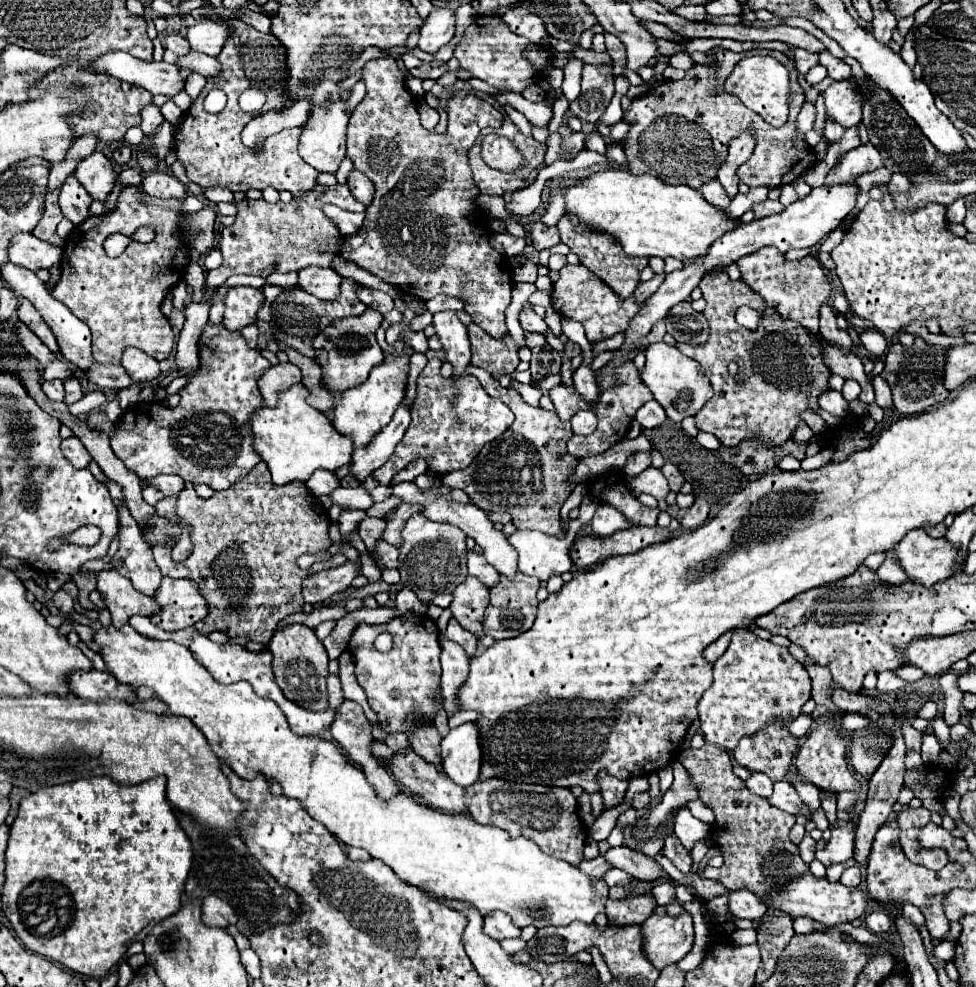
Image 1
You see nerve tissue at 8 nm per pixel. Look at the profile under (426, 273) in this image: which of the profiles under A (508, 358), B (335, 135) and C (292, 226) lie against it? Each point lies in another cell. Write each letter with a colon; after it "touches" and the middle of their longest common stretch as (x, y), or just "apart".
A: touches (487, 333)
B: touches (345, 135)
C: touches (340, 245)

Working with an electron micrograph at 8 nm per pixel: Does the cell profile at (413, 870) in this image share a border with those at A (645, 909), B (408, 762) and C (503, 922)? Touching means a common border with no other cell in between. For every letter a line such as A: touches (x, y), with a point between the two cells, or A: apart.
A: touches (604, 905)
B: touches (443, 810)
C: touches (507, 916)

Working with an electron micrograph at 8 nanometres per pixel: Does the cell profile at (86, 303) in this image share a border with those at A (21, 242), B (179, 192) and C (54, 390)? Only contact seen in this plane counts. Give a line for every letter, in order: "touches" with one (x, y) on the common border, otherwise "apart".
A: touches (62, 255)
B: touches (158, 197)
C: apart

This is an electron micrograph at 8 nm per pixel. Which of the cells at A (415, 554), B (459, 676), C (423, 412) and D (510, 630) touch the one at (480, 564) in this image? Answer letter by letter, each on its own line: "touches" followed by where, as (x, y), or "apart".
A: touches (466, 563)
B: apart
C: apart
D: touches (497, 583)

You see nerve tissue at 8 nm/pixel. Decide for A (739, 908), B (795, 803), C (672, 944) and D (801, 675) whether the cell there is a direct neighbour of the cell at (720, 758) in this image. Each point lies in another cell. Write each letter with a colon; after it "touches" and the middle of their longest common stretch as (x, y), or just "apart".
A: touches (744, 889)
B: touches (780, 808)
C: apart
D: touches (718, 745)

